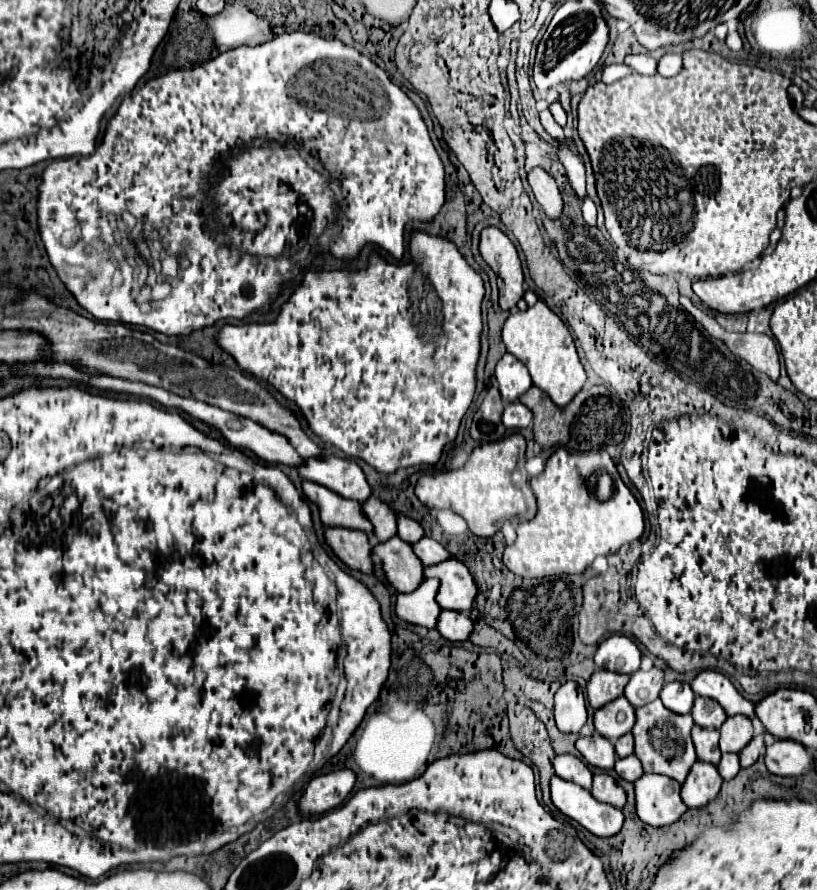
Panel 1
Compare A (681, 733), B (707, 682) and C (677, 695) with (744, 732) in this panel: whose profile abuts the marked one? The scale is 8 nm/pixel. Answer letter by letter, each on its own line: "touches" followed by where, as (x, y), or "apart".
A: apart
B: touches (742, 714)
C: apart

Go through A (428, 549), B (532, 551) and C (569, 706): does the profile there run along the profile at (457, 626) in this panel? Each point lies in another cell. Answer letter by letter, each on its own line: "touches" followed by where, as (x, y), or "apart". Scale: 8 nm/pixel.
A: apart
B: apart
C: apart

